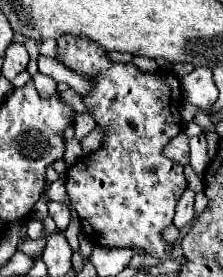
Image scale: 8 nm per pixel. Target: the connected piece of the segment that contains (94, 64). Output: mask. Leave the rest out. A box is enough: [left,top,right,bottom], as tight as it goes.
[56,34,186,258]

